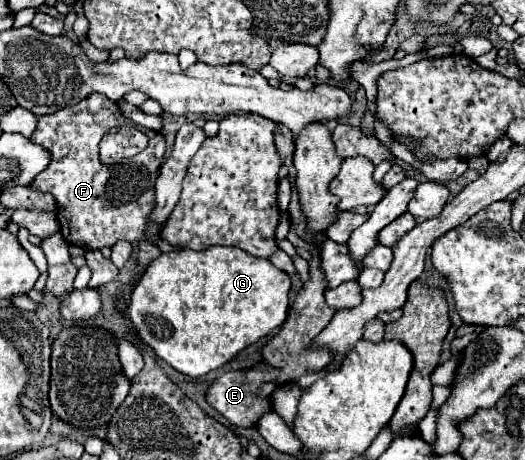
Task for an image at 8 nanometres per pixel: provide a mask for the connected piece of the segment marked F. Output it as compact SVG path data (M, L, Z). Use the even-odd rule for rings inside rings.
M91 94L89 98L81 100L75 106L67 106L63 110L57 110L55 114L39 116L39 124L37 124L37 130L31 136L31 142L39 144L39 146L45 146L51 152L51 164L47 166L47 170L43 170L35 178L35 182L31 186L41 190L41 192L53 194L53 198L57 200L57 220L59 220L59 226L61 226L61 234L73 246L79 246L79 248L85 248L85 250L101 250L105 246L111 248L119 240L143 242L143 238L145 238L143 230L147 230L147 218L151 218L151 206L155 206L155 180L157 180L159 168L163 164L165 138L163 138L161 132L141 128L149 136L149 146L133 158L127 158L127 160L123 160L119 164L113 164L113 166L105 166L105 164L99 162L101 136L109 128L123 126L123 124L141 128L121 114L117 102L111 102L103 94Z

